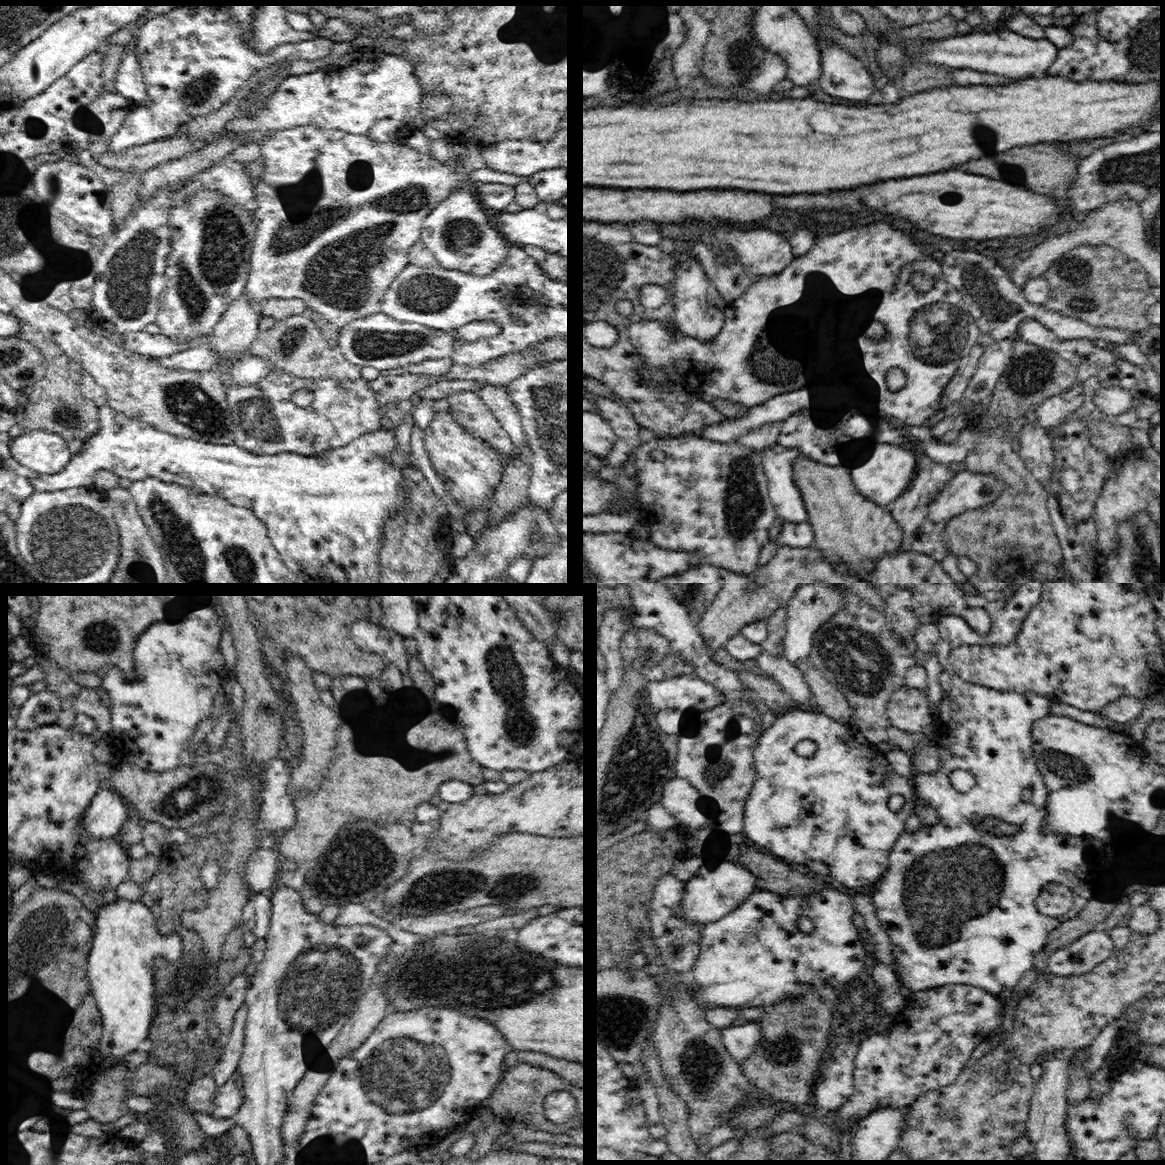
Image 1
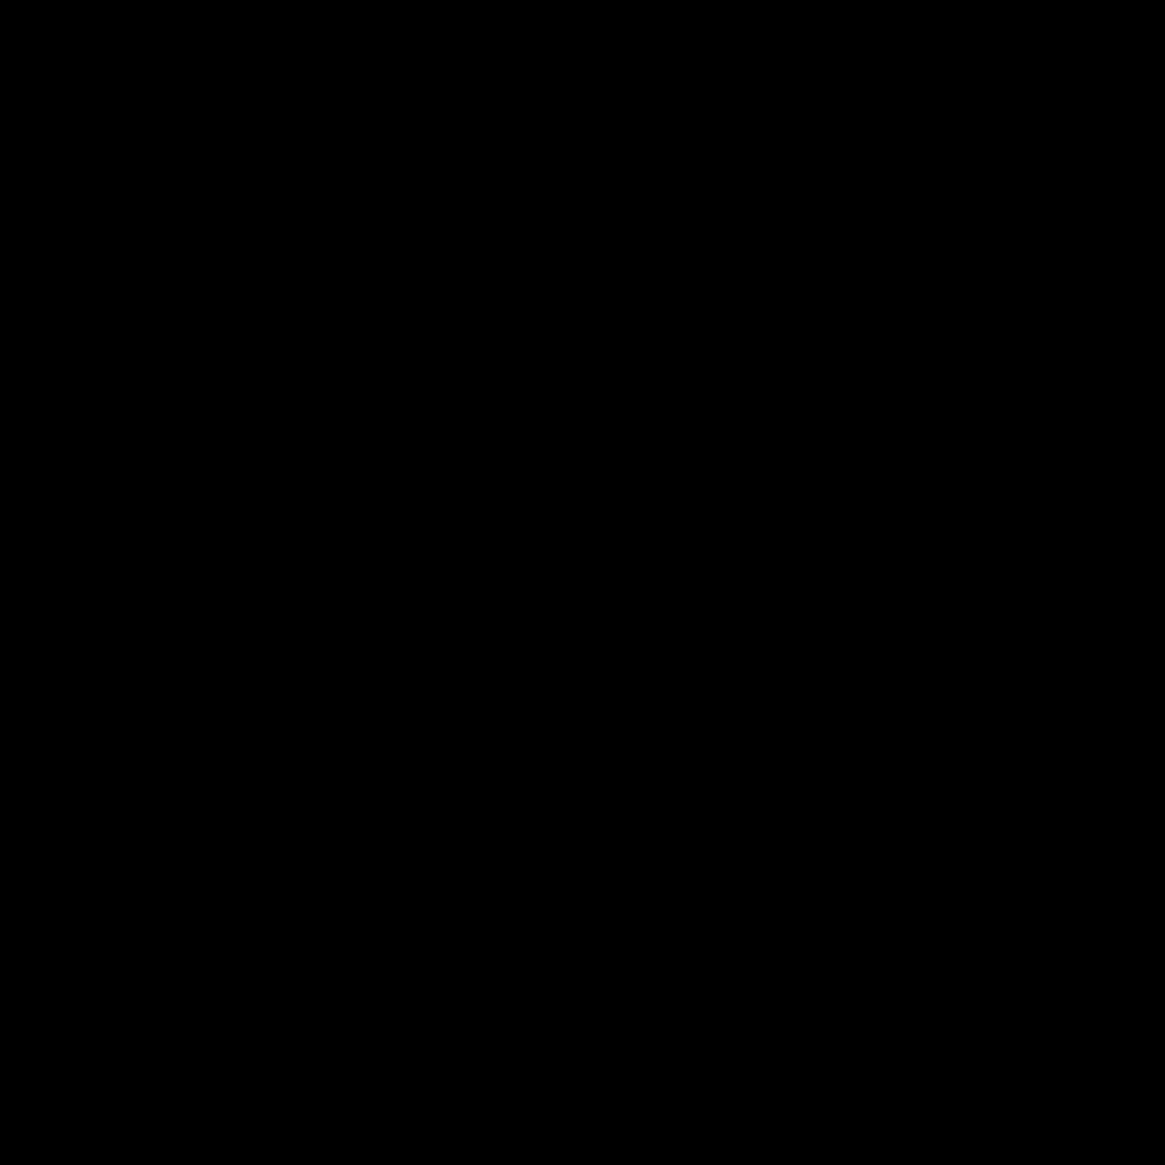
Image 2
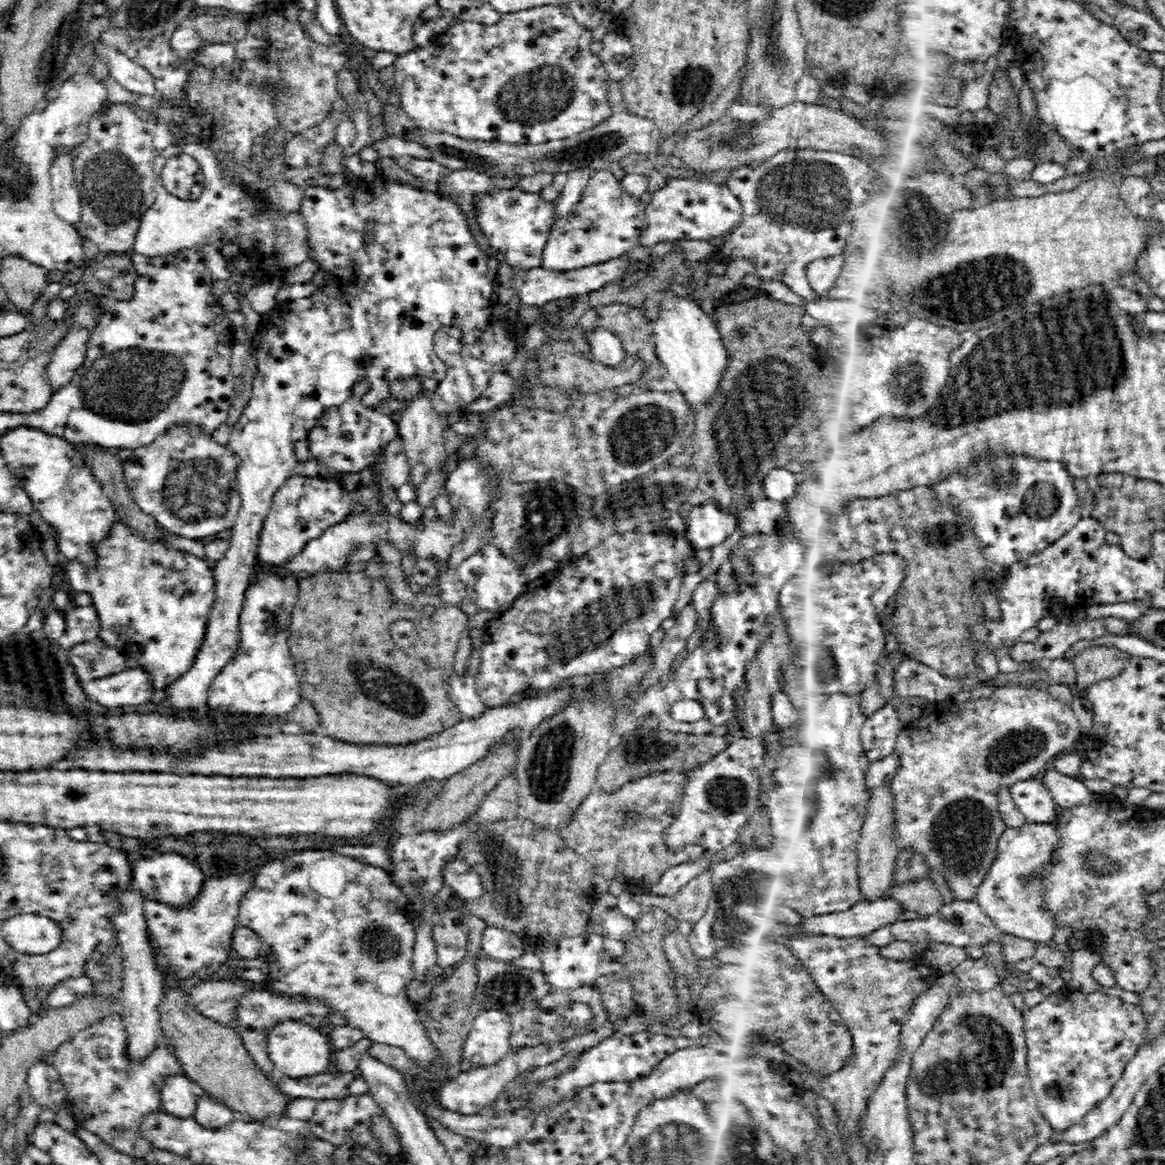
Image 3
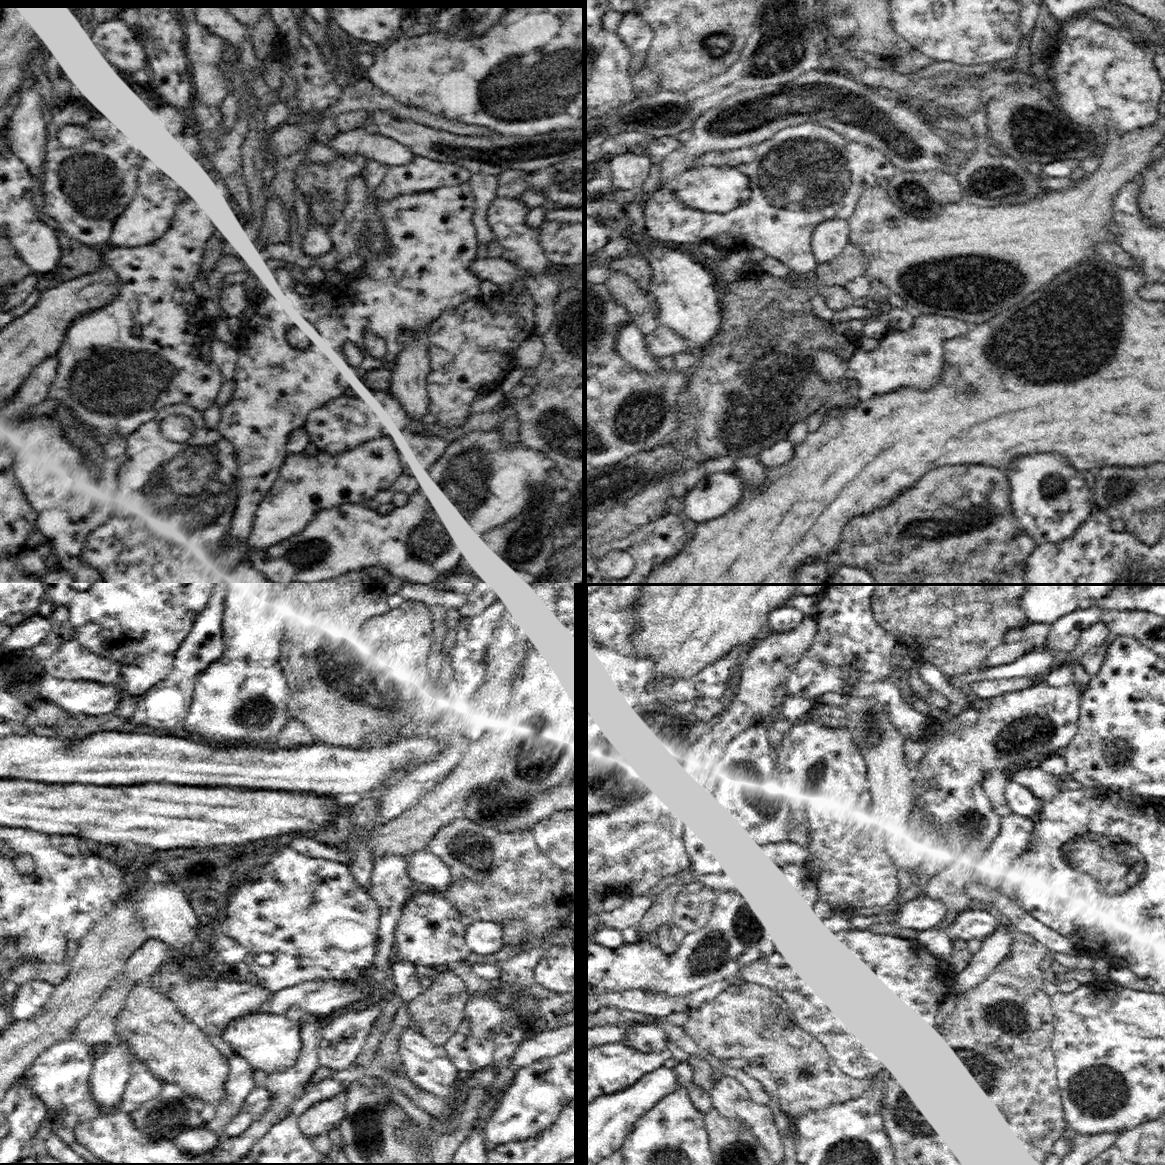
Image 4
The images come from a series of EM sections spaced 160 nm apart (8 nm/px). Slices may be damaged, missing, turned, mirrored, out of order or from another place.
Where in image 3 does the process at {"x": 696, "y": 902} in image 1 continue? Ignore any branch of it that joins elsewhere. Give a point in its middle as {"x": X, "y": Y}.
{"x": 65, "y": 361}

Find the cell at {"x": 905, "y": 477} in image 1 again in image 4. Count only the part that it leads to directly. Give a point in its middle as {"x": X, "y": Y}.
{"x": 271, "y": 1043}

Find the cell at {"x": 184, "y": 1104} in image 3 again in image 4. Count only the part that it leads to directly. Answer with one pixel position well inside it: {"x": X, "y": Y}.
{"x": 143, "y": 1086}

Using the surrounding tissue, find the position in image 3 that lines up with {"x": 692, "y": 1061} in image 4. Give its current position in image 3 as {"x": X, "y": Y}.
{"x": 699, "y": 1045}

